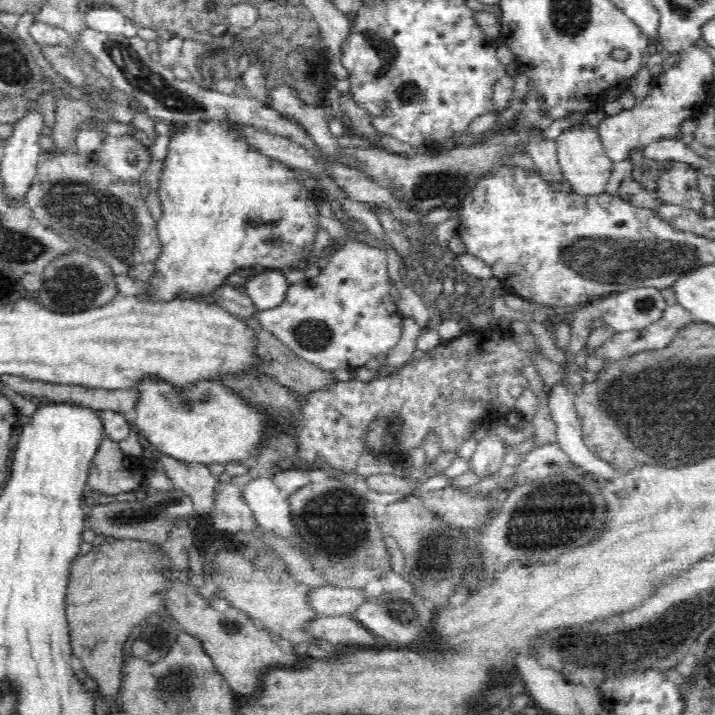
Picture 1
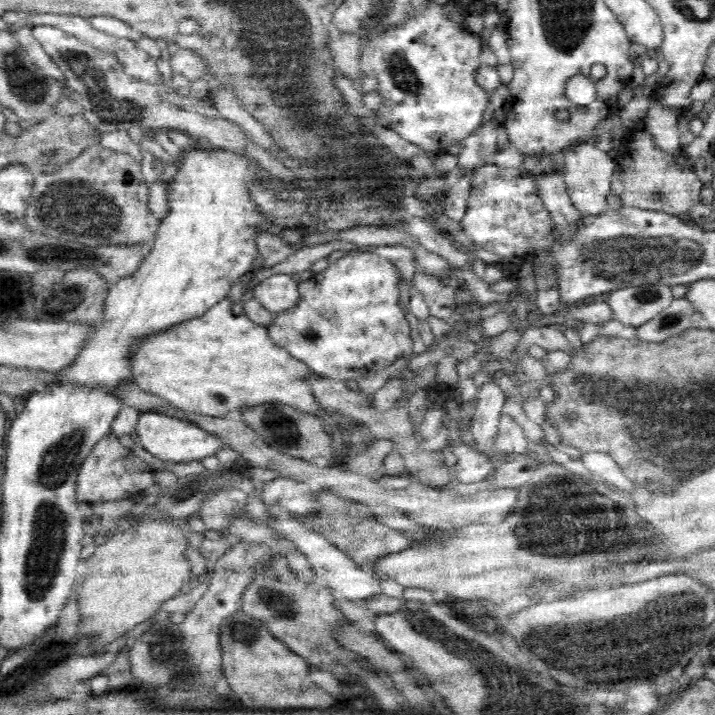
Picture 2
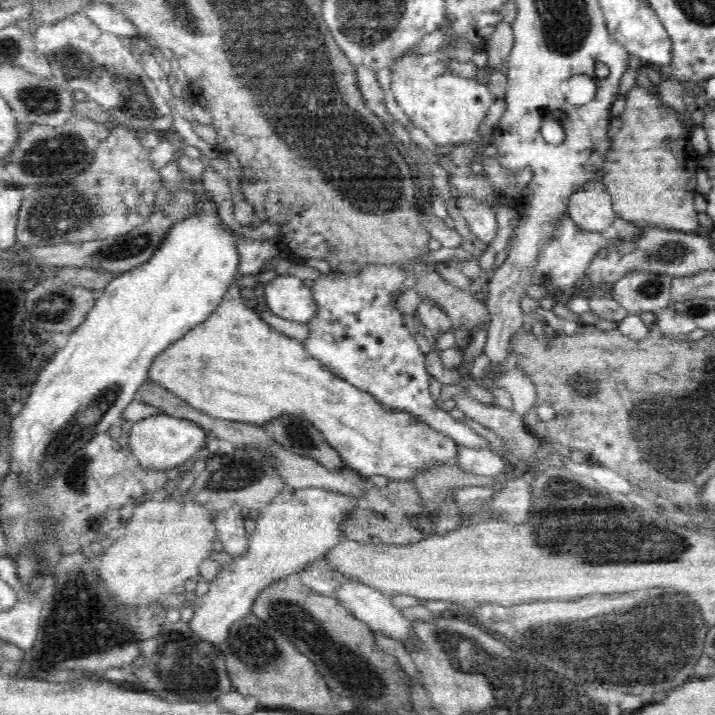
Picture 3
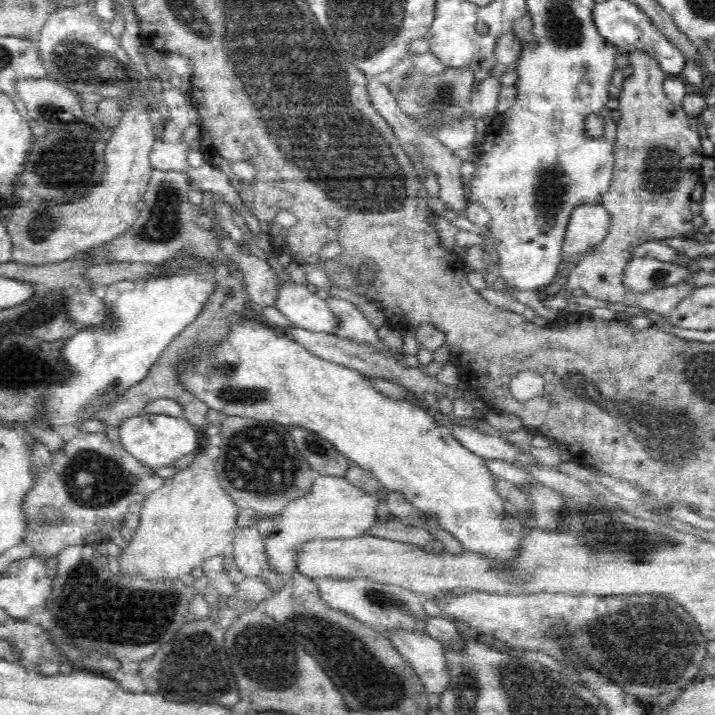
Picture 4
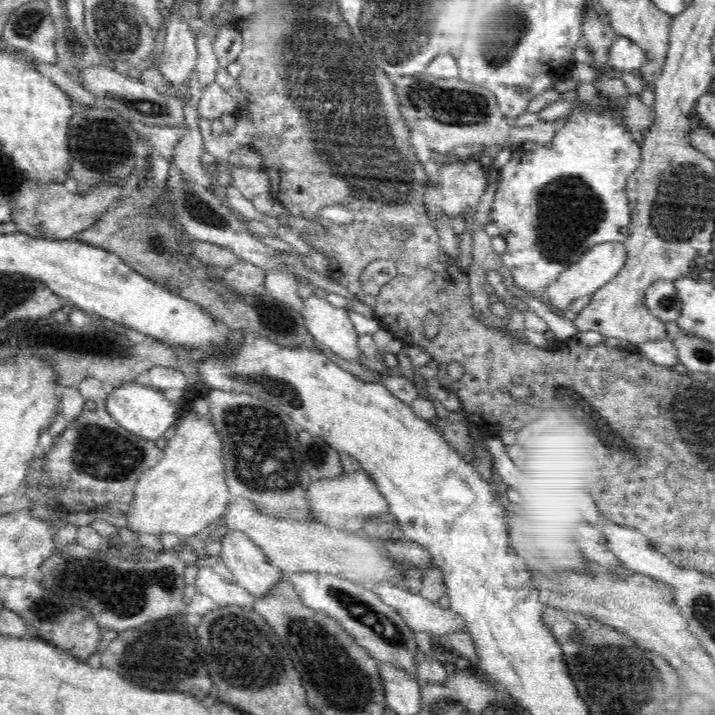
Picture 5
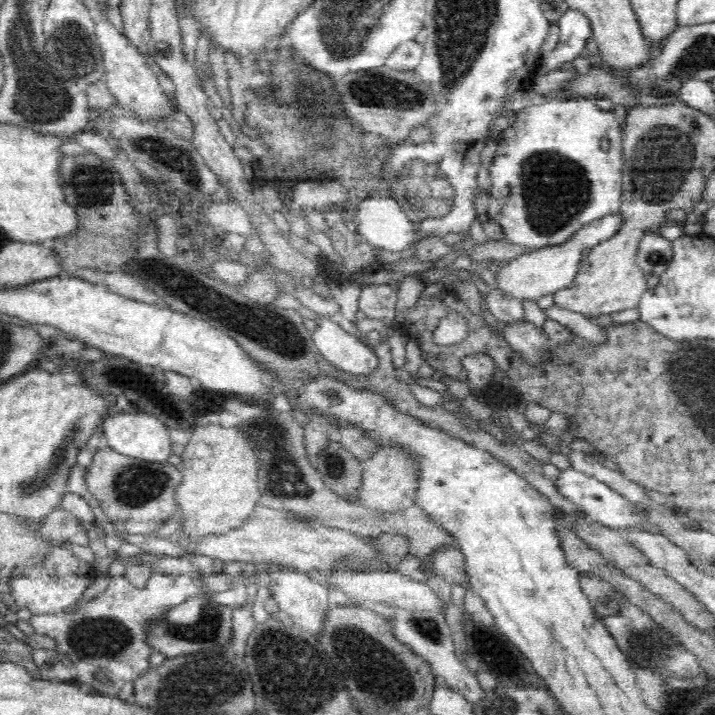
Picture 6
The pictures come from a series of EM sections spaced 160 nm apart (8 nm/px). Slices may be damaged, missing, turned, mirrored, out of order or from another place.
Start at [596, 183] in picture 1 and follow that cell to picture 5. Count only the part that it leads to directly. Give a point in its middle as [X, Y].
[595, 268]

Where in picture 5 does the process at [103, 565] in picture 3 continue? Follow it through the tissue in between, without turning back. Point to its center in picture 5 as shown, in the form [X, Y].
[187, 492]

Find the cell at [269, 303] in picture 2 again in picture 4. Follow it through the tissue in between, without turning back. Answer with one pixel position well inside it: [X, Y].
[304, 309]

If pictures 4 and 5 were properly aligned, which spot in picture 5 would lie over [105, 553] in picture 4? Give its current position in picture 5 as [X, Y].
[84, 522]

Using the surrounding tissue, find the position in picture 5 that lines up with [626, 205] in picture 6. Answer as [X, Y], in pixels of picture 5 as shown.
[642, 238]

